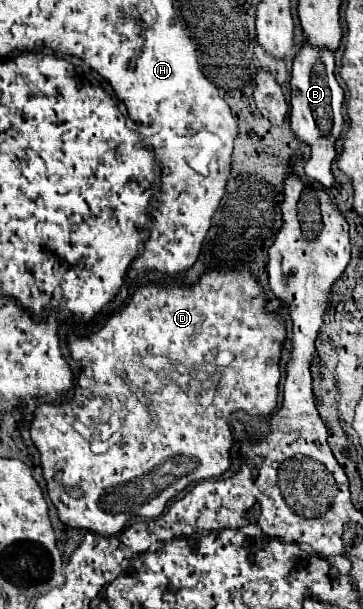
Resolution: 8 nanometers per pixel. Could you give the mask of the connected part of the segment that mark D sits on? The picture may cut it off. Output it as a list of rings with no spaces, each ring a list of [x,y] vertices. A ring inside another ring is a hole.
[[[246,268],[236,270],[236,272],[206,272],[194,286],[176,286],[176,288],[154,286],[154,284],[140,286],[134,292],[130,304],[122,312],[118,312],[114,318],[110,318],[102,326],[100,332],[96,332],[88,338],[70,336],[70,344],[68,344],[70,354],[80,368],[73,400],[66,400],[64,404],[38,406],[34,420],[32,420],[32,428],[30,428],[32,440],[34,440],[36,448],[40,450],[40,466],[44,470],[44,478],[48,484],[48,496],[54,502],[54,506],[58,508],[58,518],[66,526],[88,528],[100,536],[114,536],[132,518],[160,516],[164,512],[166,504],[172,498],[176,498],[190,482],[216,478],[222,472],[226,472],[230,466],[230,448],[232,448],[232,428],[228,426],[230,414],[234,414],[238,410],[246,410],[248,414],[268,416],[276,408],[278,382],[280,382],[278,364],[280,364],[280,350],[282,350],[284,338],[286,338],[286,326],[284,326],[282,318],[264,310],[264,292],[258,286],[256,278]],[[76,486],[82,490],[80,498],[72,498],[68,494],[68,488],[76,488]]]

